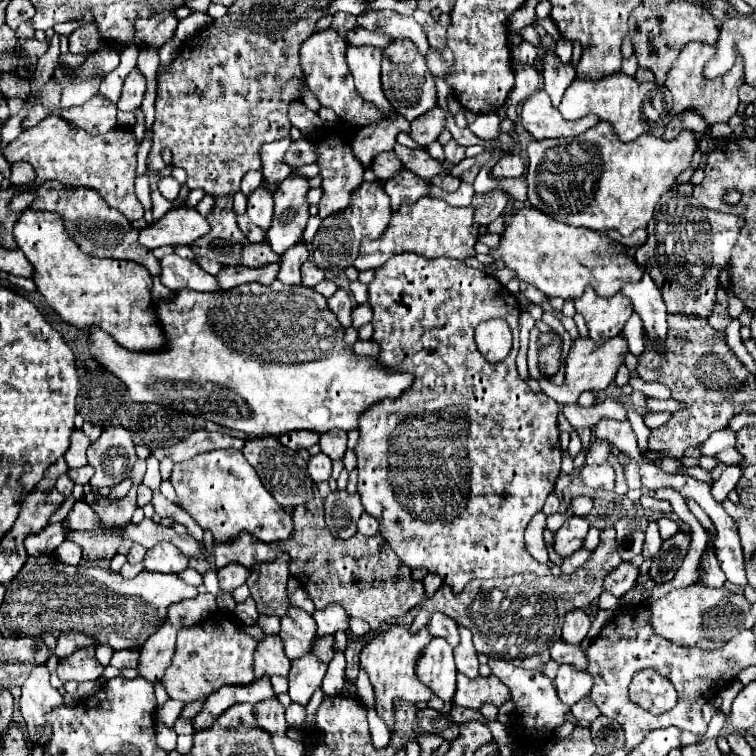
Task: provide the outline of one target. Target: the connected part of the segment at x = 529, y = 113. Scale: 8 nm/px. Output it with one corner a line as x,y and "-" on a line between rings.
543,89
535,91
521,105
521,123
535,139
577,137
599,123
597,115
585,115
577,121
565,121
557,107
551,105
549,95

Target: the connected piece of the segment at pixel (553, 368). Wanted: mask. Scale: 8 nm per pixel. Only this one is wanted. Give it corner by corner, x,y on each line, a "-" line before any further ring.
539,335
539,369
545,375
555,375
559,369
559,355
561,355
561,345
559,345
559,337
555,337
555,341
549,335

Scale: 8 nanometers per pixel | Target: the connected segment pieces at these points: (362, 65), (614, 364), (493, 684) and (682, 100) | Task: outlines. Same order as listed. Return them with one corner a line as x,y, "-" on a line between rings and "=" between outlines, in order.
347,47
347,67
355,79
357,93
377,105
385,115
395,115
381,89
381,49
377,47
=
621,335
609,339
603,345
593,343
593,339
579,337
567,355
567,369
565,369
563,385
555,385
555,383
543,379
543,381
539,381
539,383
543,383
543,393
549,395
551,399
555,399
559,405
575,405
583,391
603,391
615,379
619,365
623,365
625,351
627,351
627,341
=
457,675
457,693
453,697
453,703
469,709
479,709
483,703
491,703
495,707
503,705
507,699
511,699
509,689
495,677
477,677
477,679
465,679
465,675
=
687,43
685,45
681,55
677,57
677,63
673,63
673,67
669,69
669,75
665,81
665,87
673,95
673,115
677,115
685,109
697,109
711,125
729,121
735,115
735,111
739,107
737,89
743,83
741,55
737,55
737,63
733,65
731,71
727,71
725,75
721,75
717,79
705,79
705,75
701,75
701,69
713,55
715,55
715,45
713,47
709,47
707,43

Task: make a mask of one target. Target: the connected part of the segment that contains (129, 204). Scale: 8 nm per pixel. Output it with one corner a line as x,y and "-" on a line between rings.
59,115
45,117
37,127
23,131
5,149
9,163
29,161
37,173
37,181
57,179
63,185
83,185
95,189
109,207
119,209
129,221
143,217
143,207
135,197
133,185
137,177
137,141
133,129
115,127
105,135
89,135
73,123
65,123

